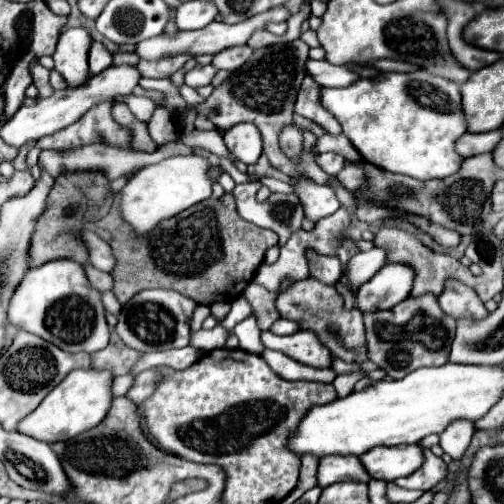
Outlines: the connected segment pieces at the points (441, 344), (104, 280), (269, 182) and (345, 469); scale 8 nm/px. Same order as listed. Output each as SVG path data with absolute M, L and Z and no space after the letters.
M422 295L416 299L408 297L392 309L364 313L364 325L370 361L384 369L392 379L406 377L420 367L438 367L448 363L448 349L452 347L456 323L452 317L442 315L434 295Z
M84 263L84 271L86 271L86 277L88 277L88 281L92 283L94 289L98 289L98 291L110 291L112 289L112 277L110 277L110 273L96 271L90 263Z
M262 177L260 181L262 181L262 185L266 185L270 191L276 191L276 193L292 193L292 187L288 187L288 183L284 183L284 181L270 179L270 177Z
M334 455L334 457L320 459L316 479L318 479L318 487L322 489L340 481L364 481L364 483L370 481L360 459L352 455L346 455L346 457Z

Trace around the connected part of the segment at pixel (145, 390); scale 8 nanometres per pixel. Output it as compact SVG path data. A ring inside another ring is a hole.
M142 371L140 375L136 375L136 379L134 379L134 385L132 385L132 389L126 393L126 397L132 401L132 403L136 403L136 405L140 405L148 395L152 395L152 391L154 391L154 387L156 387L156 381L158 381L158 373L156 371Z

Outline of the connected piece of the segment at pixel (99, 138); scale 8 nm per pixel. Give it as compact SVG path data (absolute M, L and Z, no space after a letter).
M104 101L104 105L94 105L92 109L88 109L88 113L84 113L84 117L80 117L80 121L58 131L56 135L36 141L36 147L70 151L92 143L104 143L118 149L132 149L132 131L114 121L114 117L110 115L108 101Z

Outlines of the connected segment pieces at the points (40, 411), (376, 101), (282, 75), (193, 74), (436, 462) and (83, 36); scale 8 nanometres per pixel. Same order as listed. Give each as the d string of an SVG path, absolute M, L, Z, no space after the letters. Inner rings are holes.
M98 369L70 371L68 377L60 385L56 385L50 391L50 395L46 395L44 401L18 423L16 431L28 437L36 437L38 441L44 443L56 443L56 441L72 439L96 427L110 409L110 401L112 401L110 383L112 383L112 375L108 371L98 371Z
M414 71L414 73L382 73L380 77L376 79L360 79L356 83L352 83L350 87L344 87L344 89L328 89L324 87L322 89L322 97L320 97L322 105L340 121L342 125L342 133L352 141L352 145L358 149L358 153L362 155L364 161L372 163L372 165L378 165L378 167L404 167L400 171L392 171L392 173L402 173L402 175L408 175L408 177L414 177L414 179L432 179L432 177L446 177L446 175L452 175L458 171L460 163L462 163L462 157L456 155L454 151L454 141L466 133L466 123L464 123L464 113L462 113L462 107L460 107L460 87L458 83L454 81L448 81L444 77L438 77L438 75L432 75L428 71Z
M302 39L256 49L252 59L246 61L220 87L216 87L212 91L212 95L202 105L196 107L196 111L200 115L206 115L218 129L224 129L224 131L236 123L244 123L244 121L254 123L262 133L262 149L264 149L264 155L268 157L268 161L272 163L272 167L276 167L278 171L282 171L286 175L292 175L294 171L302 171L302 173L310 175L316 183L328 185L330 177L318 167L315 162L317 154L312 152L317 141L317 137L313 133L302 130L303 151L298 159L286 157L284 151L280 149L280 143L278 143L280 131L288 125L294 125L294 119L292 119L294 117L294 101L296 101L296 93L300 89L300 81L306 75L304 65L308 61L308 51L310 51L310 47Z
M198 63L194 69L190 69L190 71L184 75L184 83L186 83L188 87L198 89L198 87L208 85L208 83L212 81L214 73L216 73L216 69L214 69L212 65L200 65L200 63Z
M424 449L424 463L422 467L402 479L396 479L394 483L402 489L420 489L430 491L436 483L440 483L448 475L448 465L442 461L442 457L434 455L430 449Z
M66 29L60 35L56 45L54 69L68 81L68 85L76 87L84 79L90 77L88 71L88 49L90 49L90 35L86 29Z

